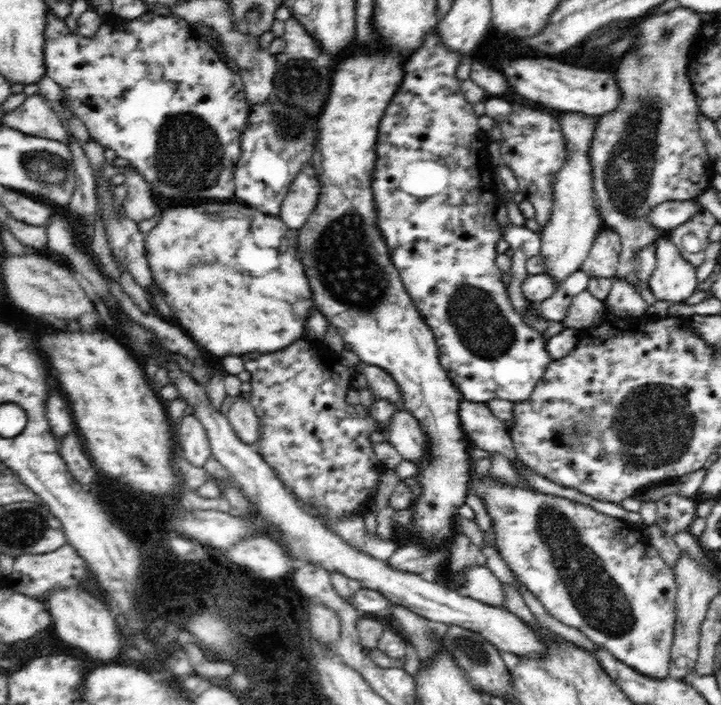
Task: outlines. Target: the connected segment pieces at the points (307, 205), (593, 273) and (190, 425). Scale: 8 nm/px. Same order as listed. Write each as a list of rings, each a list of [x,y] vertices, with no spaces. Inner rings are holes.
[[[304,164],[296,175],[288,194],[282,201],[280,216],[291,229],[302,228],[316,208],[320,196],[320,183],[313,165]]]
[[[603,228],[594,238],[588,258],[582,265],[583,271],[592,278],[612,279],[617,271],[621,250],[621,235],[610,229]]]
[[[184,416],[178,432],[177,444],[180,453],[194,466],[203,467],[211,455],[211,446],[206,430],[195,416]]]

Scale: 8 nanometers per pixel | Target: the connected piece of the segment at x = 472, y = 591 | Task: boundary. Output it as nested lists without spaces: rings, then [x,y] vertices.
[[[486,565],[465,569],[462,577],[464,584],[454,588],[460,596],[472,597],[484,604],[505,608],[502,583]]]

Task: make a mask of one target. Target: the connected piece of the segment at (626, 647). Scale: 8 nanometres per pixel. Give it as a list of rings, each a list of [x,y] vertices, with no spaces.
[[[470,474],[470,486],[468,490],[474,490],[481,498],[484,507],[490,515],[492,527],[496,531],[496,544],[500,556],[506,561],[506,565],[515,574],[517,580],[526,585],[526,587],[540,600],[542,606],[551,614],[556,620],[578,628],[581,630],[592,642],[598,644],[602,648],[610,651],[618,660],[624,664],[631,666],[640,675],[650,677],[651,679],[663,679],[669,676],[669,664],[671,654],[671,644],[673,641],[673,632],[675,625],[675,611],[676,611],[676,596],[677,596],[677,582],[675,581],[674,571],[667,566],[662,560],[660,554],[648,541],[642,539],[642,530],[644,526],[632,524],[626,520],[612,518],[592,509],[589,505],[584,505],[565,497],[560,497],[552,494],[538,492],[537,490],[530,490],[529,488],[516,488],[509,486],[509,484],[496,484],[497,480],[486,477],[478,479],[478,476]]]

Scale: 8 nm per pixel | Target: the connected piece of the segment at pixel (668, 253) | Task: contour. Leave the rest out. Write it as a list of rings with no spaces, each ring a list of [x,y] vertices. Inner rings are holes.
[[[667,232],[656,243],[656,268],[648,279],[646,288],[652,291],[657,301],[672,305],[686,303],[686,299],[697,290],[697,267],[690,264],[678,252]]]

